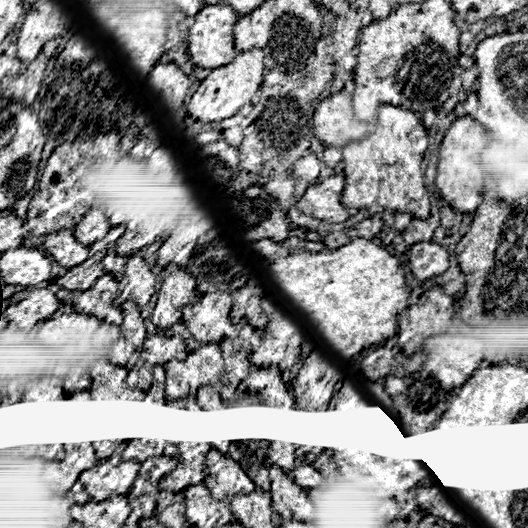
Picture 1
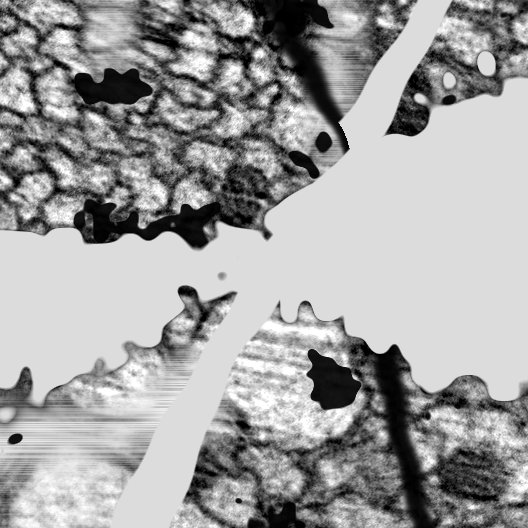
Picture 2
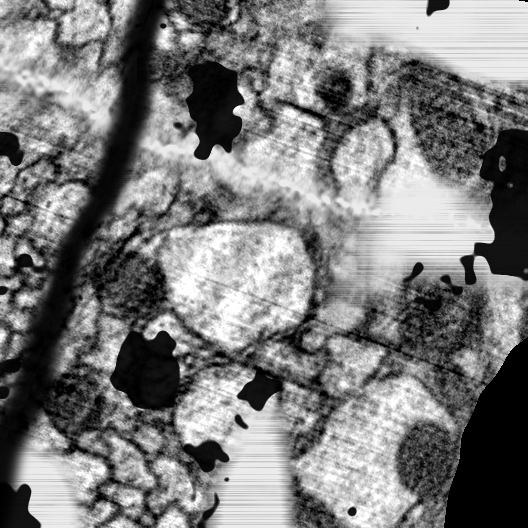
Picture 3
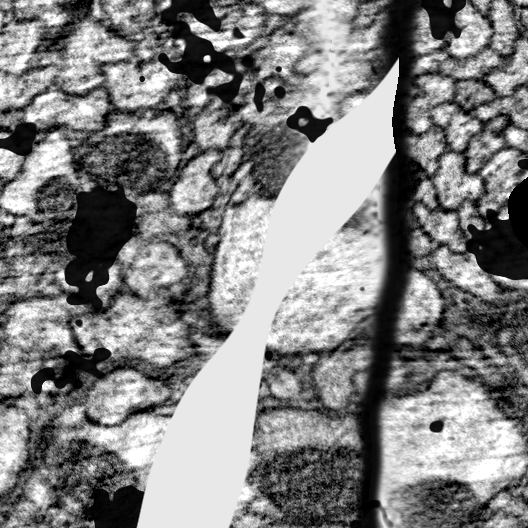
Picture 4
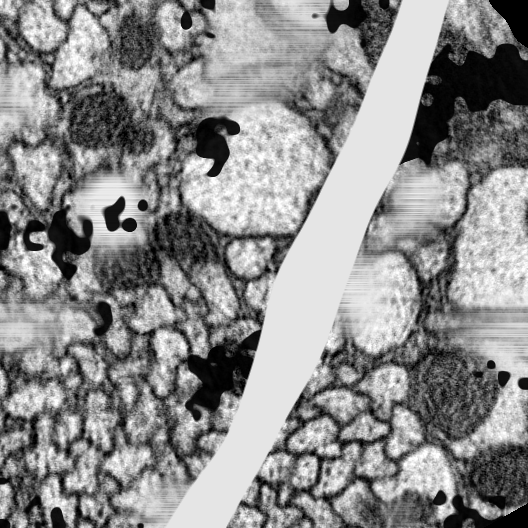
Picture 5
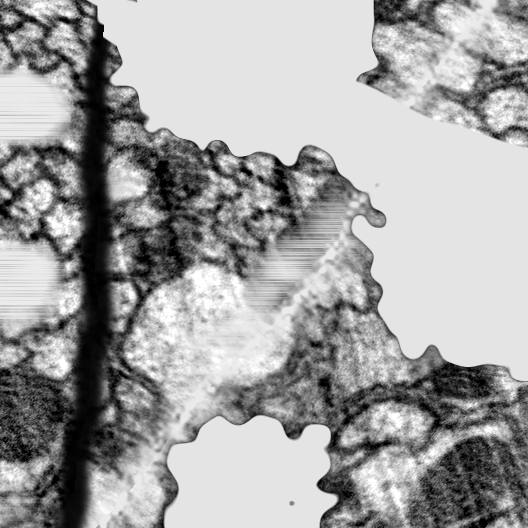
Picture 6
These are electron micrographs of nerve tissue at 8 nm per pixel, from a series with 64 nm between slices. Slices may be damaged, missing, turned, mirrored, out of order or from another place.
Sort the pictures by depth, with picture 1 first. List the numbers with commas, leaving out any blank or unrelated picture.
1, 2, 6, 5, 3, 4

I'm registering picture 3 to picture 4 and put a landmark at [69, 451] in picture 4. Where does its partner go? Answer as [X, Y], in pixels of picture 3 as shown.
[423, 104]

